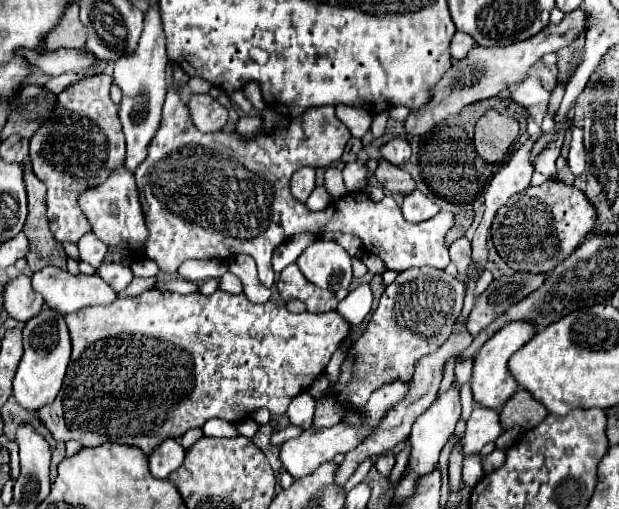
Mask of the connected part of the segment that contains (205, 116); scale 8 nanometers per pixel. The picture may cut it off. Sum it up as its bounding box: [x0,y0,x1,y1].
[188,95,228,133]

